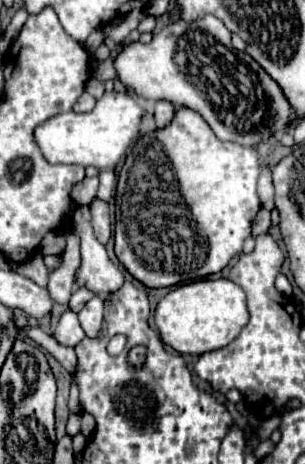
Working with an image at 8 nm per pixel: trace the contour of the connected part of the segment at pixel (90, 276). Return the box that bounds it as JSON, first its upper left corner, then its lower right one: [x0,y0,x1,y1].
[71,205,123,297]

